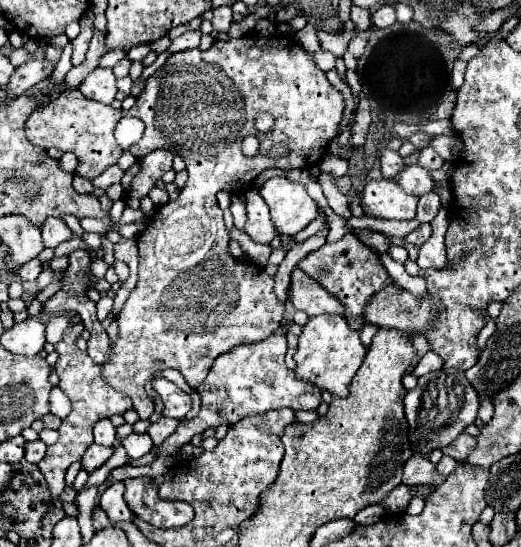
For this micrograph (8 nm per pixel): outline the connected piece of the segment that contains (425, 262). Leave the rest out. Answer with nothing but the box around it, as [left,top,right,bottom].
[418,208,448,268]

